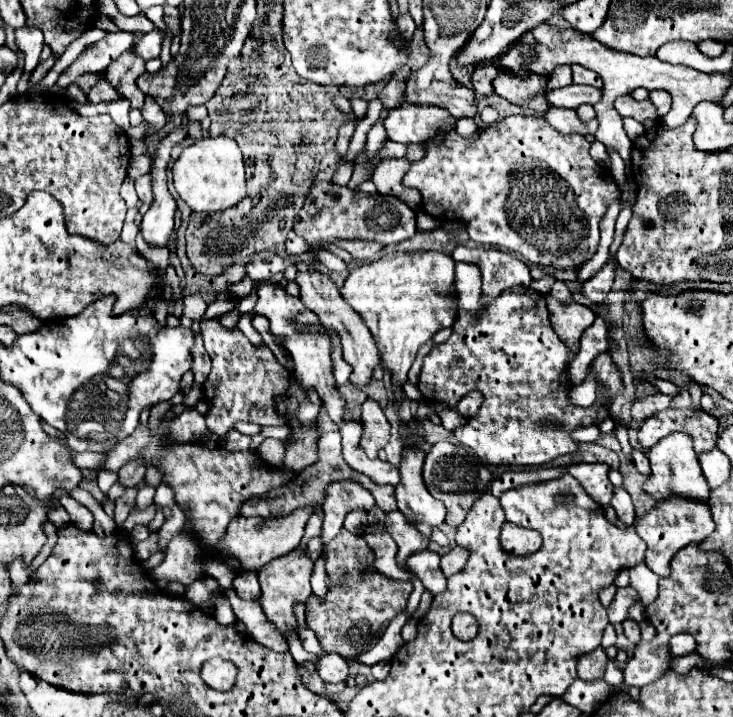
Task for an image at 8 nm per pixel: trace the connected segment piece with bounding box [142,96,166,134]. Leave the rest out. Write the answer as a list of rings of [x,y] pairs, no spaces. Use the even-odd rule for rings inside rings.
[[[146,96],[146,100],[144,100],[144,106],[142,106],[142,116],[144,116],[144,120],[152,126],[146,134],[154,134],[154,132],[158,132],[162,126],[164,126],[164,114],[162,114],[162,108],[160,106],[156,106],[156,102],[150,98],[150,96]]]

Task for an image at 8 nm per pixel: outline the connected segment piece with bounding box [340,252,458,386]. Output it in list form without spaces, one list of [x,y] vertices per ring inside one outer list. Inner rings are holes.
[[[396,252],[386,254],[370,264],[362,264],[350,272],[340,294],[342,298],[362,316],[364,324],[378,340],[378,350],[384,366],[392,372],[394,386],[406,382],[406,374],[416,358],[418,348],[430,340],[440,328],[450,328],[458,314],[458,294],[450,288],[454,286],[454,260],[444,252]]]

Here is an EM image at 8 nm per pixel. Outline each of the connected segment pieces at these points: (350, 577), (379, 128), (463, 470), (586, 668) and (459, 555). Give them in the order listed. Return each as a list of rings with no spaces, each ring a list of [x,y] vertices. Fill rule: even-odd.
[[[346,528],[324,546],[322,560],[328,574],[328,592],[324,598],[316,594],[308,598],[306,622],[326,652],[336,652],[352,660],[364,654],[384,634],[390,620],[406,608],[412,582],[390,580],[378,572],[374,566],[376,556],[364,536],[352,534]]]
[[[385,107],[382,108],[380,114],[380,120],[370,128],[370,132],[368,132],[368,140],[366,140],[366,152],[370,154],[370,156],[374,156],[378,150],[380,150],[380,146],[382,146],[382,142],[386,140],[386,130],[384,130],[383,119],[384,116],[387,116],[388,112]]]
[[[436,442],[428,454],[426,454],[426,462],[424,462],[424,482],[428,492],[436,498],[442,500],[448,514],[446,514],[446,522],[452,526],[458,526],[466,512],[472,508],[472,504],[482,496],[484,488],[488,488],[492,480],[492,474],[489,470],[478,464],[462,444],[450,444],[450,442]]]
[[[602,646],[588,652],[588,654],[580,654],[578,656],[578,676],[582,680],[602,678],[604,670],[606,670],[606,664],[608,664],[608,656],[606,656]]]
[[[456,546],[448,554],[444,554],[442,562],[440,562],[440,568],[446,576],[460,572],[464,566],[466,566],[466,548],[460,548],[460,546]]]

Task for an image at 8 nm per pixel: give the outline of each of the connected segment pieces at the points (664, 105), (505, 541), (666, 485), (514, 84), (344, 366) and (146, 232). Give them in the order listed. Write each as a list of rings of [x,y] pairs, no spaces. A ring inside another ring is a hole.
[[[653,90],[650,92],[649,99],[652,104],[656,106],[656,110],[660,112],[660,116],[668,114],[670,112],[670,106],[672,106],[672,99],[670,94],[666,94],[665,90]]]
[[[504,522],[502,532],[500,532],[500,544],[504,552],[512,556],[530,556],[540,548],[542,536],[538,530],[520,528],[512,522]]]
[[[672,432],[672,436],[664,436],[664,440],[660,440],[658,444],[654,444],[648,450],[648,458],[650,458],[650,468],[652,468],[652,476],[646,480],[644,490],[654,496],[658,502],[668,498],[668,496],[686,496],[686,498],[696,498],[696,500],[708,500],[710,488],[704,480],[702,468],[698,464],[698,456],[692,448],[692,438],[684,432]]]
[[[500,70],[492,86],[498,96],[510,100],[512,104],[524,110],[534,110],[536,114],[542,114],[548,110],[548,100],[546,100],[548,78],[546,76],[538,76],[530,72],[526,78],[520,78],[512,70]]]
[[[304,326],[302,328],[304,332],[318,332],[322,336],[328,336],[330,344],[332,344],[332,366],[334,366],[334,380],[336,380],[336,386],[342,386],[348,382],[348,376],[352,372],[352,366],[348,362],[344,362],[342,358],[342,352],[340,352],[340,338],[336,336],[336,332],[332,332],[330,328],[324,328],[324,326]]]
[[[184,126],[172,130],[162,140],[160,150],[154,154],[154,164],[152,164],[152,174],[150,174],[154,180],[154,204],[144,214],[144,220],[140,224],[140,232],[150,246],[166,246],[168,236],[172,234],[172,228],[174,228],[176,202],[166,188],[166,166],[170,160],[172,146],[182,142],[186,134],[188,130]]]

